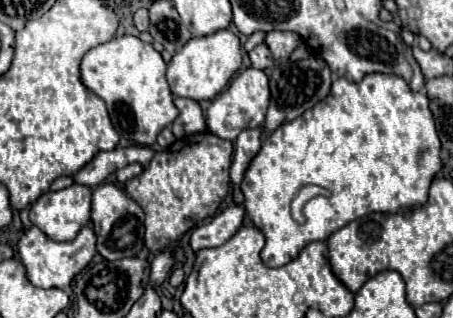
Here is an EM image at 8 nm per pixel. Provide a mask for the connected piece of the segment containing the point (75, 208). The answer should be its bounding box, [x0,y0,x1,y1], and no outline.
[30,185,92,241]

